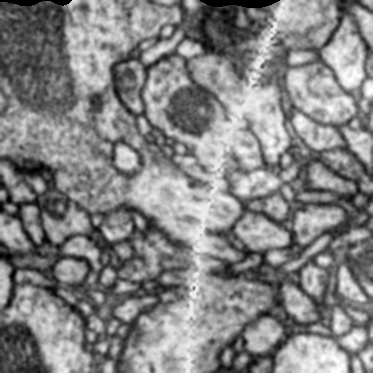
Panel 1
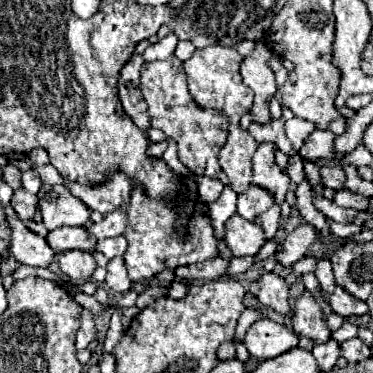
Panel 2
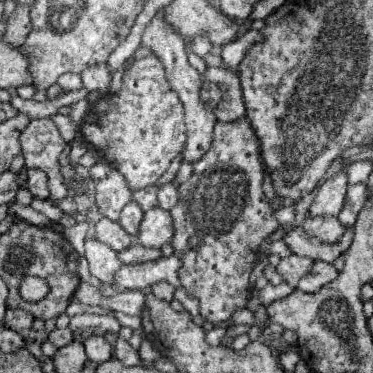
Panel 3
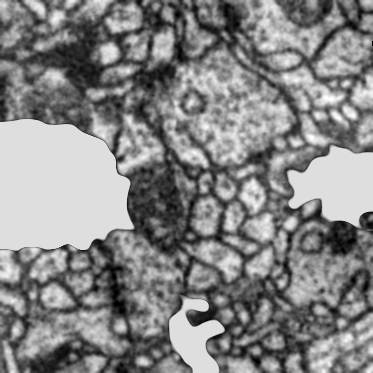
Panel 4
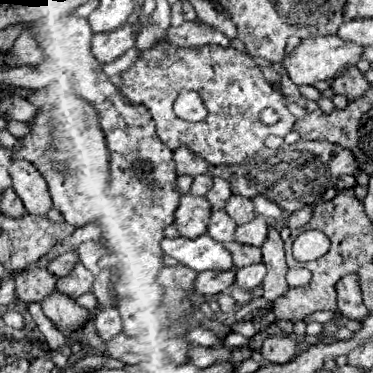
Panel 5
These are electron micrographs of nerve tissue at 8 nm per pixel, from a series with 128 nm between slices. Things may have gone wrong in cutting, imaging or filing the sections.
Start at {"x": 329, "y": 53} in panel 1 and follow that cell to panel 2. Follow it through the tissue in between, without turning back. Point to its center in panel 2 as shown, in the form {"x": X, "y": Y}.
{"x": 354, "y": 26}

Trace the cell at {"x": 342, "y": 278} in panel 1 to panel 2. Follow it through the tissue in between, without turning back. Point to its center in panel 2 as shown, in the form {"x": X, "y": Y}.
{"x": 344, "y": 304}

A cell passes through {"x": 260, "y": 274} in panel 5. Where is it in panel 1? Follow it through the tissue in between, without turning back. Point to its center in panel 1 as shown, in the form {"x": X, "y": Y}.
{"x": 311, "y": 221}

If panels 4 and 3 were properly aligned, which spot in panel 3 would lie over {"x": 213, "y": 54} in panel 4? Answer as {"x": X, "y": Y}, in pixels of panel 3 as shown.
{"x": 159, "y": 64}

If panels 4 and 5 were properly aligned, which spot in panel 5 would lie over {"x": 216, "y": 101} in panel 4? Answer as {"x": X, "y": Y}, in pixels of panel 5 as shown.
{"x": 214, "y": 105}

